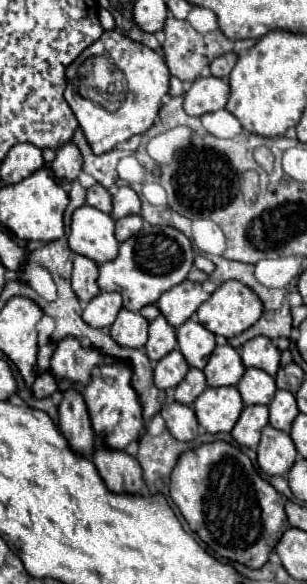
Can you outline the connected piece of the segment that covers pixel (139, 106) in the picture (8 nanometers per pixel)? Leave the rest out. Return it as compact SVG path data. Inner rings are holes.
M117 30L111 32L103 32L103 36L93 42L91 46L85 48L85 52L77 58L75 64L71 64L69 68L79 68L79 64L89 58L89 56L99 56L99 54L109 54L111 60L115 62L115 66L119 66L127 78L127 98L125 102L115 110L115 112L107 112L103 106L97 106L97 102L91 102L89 98L79 96L77 92L73 92L71 82L65 88L65 100L71 106L93 154L105 154L109 150L113 150L115 144L129 140L135 134L143 134L151 128L155 116L159 114L159 108L163 104L163 96L169 92L169 70L167 64L163 60L163 56L159 56L157 52L149 50L147 46L141 46L139 42L133 42L131 38L119 34Z

